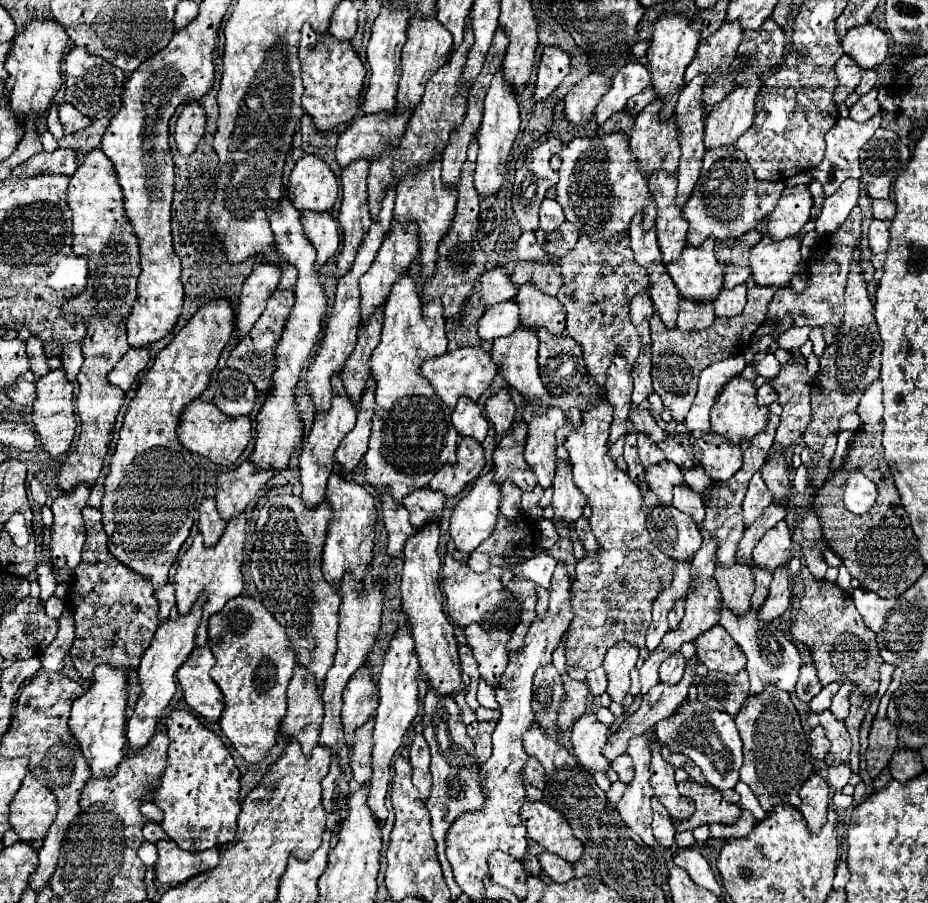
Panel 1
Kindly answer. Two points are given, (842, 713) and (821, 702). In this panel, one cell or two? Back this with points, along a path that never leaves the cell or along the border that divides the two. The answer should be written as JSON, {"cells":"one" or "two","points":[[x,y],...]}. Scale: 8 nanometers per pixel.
{"cells":"two","points":[[830,710],[834,695],[836,695],[838,689],[840,689],[841,684]]}

